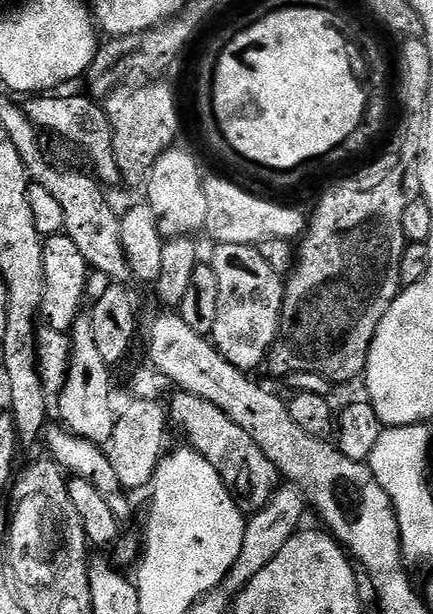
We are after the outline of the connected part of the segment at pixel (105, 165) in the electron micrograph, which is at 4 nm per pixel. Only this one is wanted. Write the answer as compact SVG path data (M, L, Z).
M34 95L25 102L24 108L28 119L39 130L47 134L55 133L58 137L66 137L70 145L86 152L88 160L94 164L93 172L103 186L123 184L120 167L116 167L116 151L112 143L112 127L108 123L105 108L89 95L83 97L54 97L58 95Z

